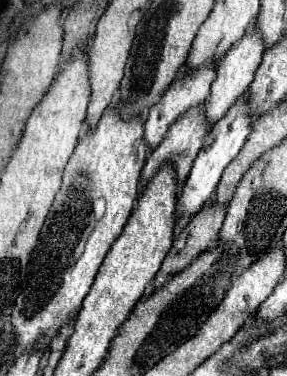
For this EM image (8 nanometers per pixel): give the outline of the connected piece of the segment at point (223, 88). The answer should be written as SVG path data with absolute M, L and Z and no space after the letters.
M251 25L251 29L247 29L245 37L239 43L235 43L231 47L231 51L225 55L223 63L219 63L217 79L211 83L211 95L203 105L203 113L205 113L205 119L207 119L209 127L213 127L223 117L223 113L227 113L237 103L237 99L247 91L247 87L253 81L253 75L255 75L255 71L257 71L257 67L261 63L263 51L265 51L263 39L259 37L257 27Z

